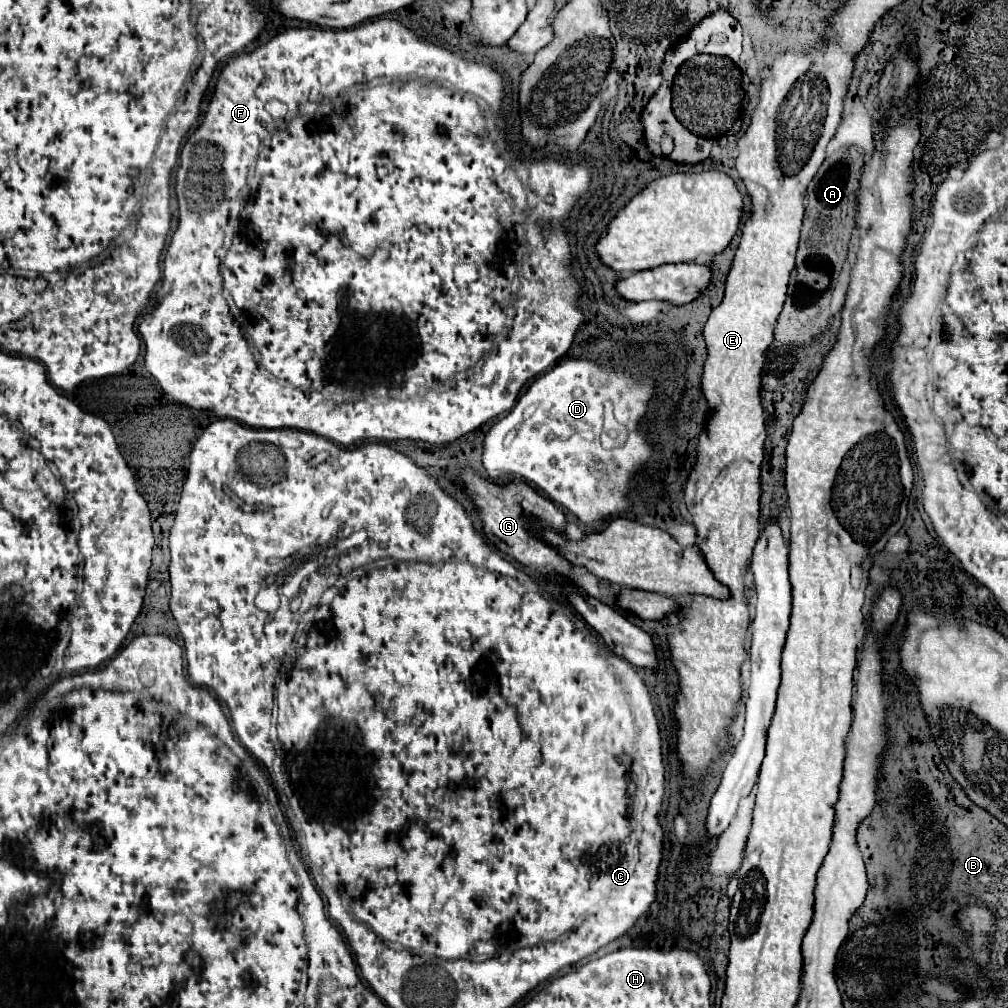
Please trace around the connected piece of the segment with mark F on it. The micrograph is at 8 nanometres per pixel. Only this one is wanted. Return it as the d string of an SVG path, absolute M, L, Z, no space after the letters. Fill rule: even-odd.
M375 19L375 21L367 21L367 23L361 23L361 25L357 25L357 27L351 27L351 29L325 29L325 27L305 27L305 29L287 29L287 31L283 31L283 33L279 33L279 35L277 35L277 37L273 37L273 39L271 39L271 41L269 41L269 43L265 43L265 45L261 45L261 47L257 47L257 49L255 49L255 51L251 51L251 53L243 53L243 55L237 55L237 57L235 57L235 59L231 59L231 61L229 61L229 63L227 63L227 65L225 65L225 69L223 69L223 71L221 71L221 75L219 75L219 81L217 81L217 89L215 89L215 95L213 95L213 99L211 99L211 101L209 101L209 107L207 107L207 115L205 115L205 117L203 117L203 123L201 123L201 125L199 125L199 127L197 127L197 129L195 129L195 131L193 131L193 133L191 133L191 135L189 135L189 137L187 137L187 141L185 141L185 145L183 145L183 151L181 151L181 165L179 165L179 169L177 169L177 173L175 173L175 191L177 191L177 199L179 199L179 227L177 227L177 231L175 231L175 233L173 233L173 237L171 237L171 243L169 243L169 247L167 247L167 255L165 255L165 261L163 261L163 283L161 283L161 289L159 289L159 291L157 291L157 299L155 299L155 305L153 305L153 309L149 309L149 313L147 313L147 315L145 315L145 317L143 317L143 319L141 319L141 323L139 323L139 333L141 333L141 335L143 335L143 341L145 341L145 345L147 345L147 353L145 353L145 367L147 367L147 371L149 371L149 373L151 373L151 375L153 375L153 379L155 379L155 381L157 381L157 383L159 383L159 385L161 385L161 389L163 389L163 391L165 391L165 394L166 394L166 395L169 395L169 397L171 397L171 399L175 399L175 401L177 401L177 403L179 403L179 405L185 405L185 407L191 407L191 409L199 409L199 411L213 411L213 413L215 413L215 415L217 415L217 417L229 417L229 419L237 419L237 421L239 421L239 423L245 423L245 425L249 425L249 427L255 427L255 429L259 429L259 427L263 427L263 429L283 429L283 427L287 427L287 429L301 429L301 431L309 431L309 433L315 433L315 435L319 435L319 437L325 437L325 439L329 439L329 441L337 441L337 443L341 443L341 445L345 445L345 447L351 447L351 445L353 445L353 443L357 443L357 442L359 442L359 441L362 441L362 442L367 442L367 440L368 440L368 442L384 442L384 441L385 441L385 440L389 440L389 441L399 441L399 439L413 439L413 441L427 441L427 443L433 443L433 445L441 445L441 443L451 443L451 441L455 441L455 439L459 439L459 437L461 437L461 435L467 435L467 433L471 433L471 431L475 431L475 429L479 429L479 427L481 427L481 425L485 425L485 423L487 423L487 421L489 421L489 419L493 419L493 417L497 417L497 415L501 415L501 413L505 413L505 411L509 411L509 409L511 409L511 407L513 407L513 405L515 405L515 401L517 401L517 395L519 395L519 391L521 391L521 387L523 387L523 385L525 385L525 383L527 383L527 381L529 381L529 377L537 377L537 375L539 375L539 373L543 373L543 371L547 371L547 369L549 369L549 367L551 367L551 365L553 365L553 363L555 363L555 361L557 361L557 359L559 359L559 357L563 357L563 355L565 355L565 353L567 353L567 349L569 349L569 347L571 347L571 343L573 343L573 339L575 339L575 333L577 333L577 329L579 329L579 327L581 327L581 325L583 325L583 323L585 323L585 315L583 315L583 311L581 311L581 307L579 307L579 301L581 301L581 293L583 293L583 289L581 289L581 285L579 285L579 283L577 283L577 281L575 281L575 277L573 277L573 273L571 273L571 259L573 259L573 253L571 253L571 247L569 247L569 231L567 231L567 227L565 227L565 221L567 221L567 219L569 219L569 213L571 213L571 209L573 209L573 207L575 207L575 205L577 205L577 201L579 201L579 199L581 199L581 195L585 195L585 193L587 193L587 191L589 191L589 185L591 185L591 171L589 171L589 167L585 167L585 165L583 165L583 163L573 163L573 161L569 161L569 159L543 159L543 161L531 161L531 162L530 162L530 163L525 163L525 162L523 162L523 161L521 161L521 160L520 160L520 159L519 159L519 158L517 158L517 157L516 157L516 155L515 155L515 154L514 154L514 152L513 152L513 151L511 151L511 150L510 150L510 148L509 148L509 152L508 152L508 150L507 150L507 144L506 144L506 142L505 142L505 139L504 139L504 135L503 135L503 134L501 134L501 131L500 131L500 130L501 130L501 129L504 129L504 127L505 127L505 120L504 120L504 118L503 118L503 117L502 117L502 116L501 116L501 114L500 114L500 111L501 111L501 109L502 109L502 103L503 103L503 98L504 98L504 97L505 97L505 89L503 89L503 79L501 79L501 75L499 75L499 73L497 73L497 71L495 71L495 69L493 69L493 67L491 67L491 65L485 65L485 63L477 63L477 61L467 61L467 59L463 59L463 57L459 57L459 55L455 55L455 53L453 53L453 51L449 51L449 49L445 49L445 47L443 47L443 45L435 45L435 43L433 43L433 41L431 41L431 39L427 39L427 37L423 37L423 35L419 35L419 33L415 33L415 31L413 31L413 29L409 29L409 27L405 27L405 25L403 25L403 23L401 23L401 21L395 21L395 19ZM377 77L383 77L383 79L413 79L413 81L405 81L405 83L379 83L379 85L375 85L375 86L374 86L374 87L366 87L366 88L364 88L364 89L361 89L361 90L359 90L359 91L358 91L358 92L357 92L357 94L356 94L356 95L344 95L344 94L346 94L346 93L347 93L347 91L348 91L348 90L349 90L349 87L355 87L355 85L357 85L357 83L369 83L369 81L371 81L371 79L377 79ZM323 95L337 95L337 97L333 97L333 99L325 99L325 103L321 103L321 107L317 107L317 115L309 115L309 111L313 111L313 105L311 105L311 101L315 101L315 103L316 103L316 104L318 104L318 103L319 103L319 98L320 98L320 99L321 99L321 98L323 98ZM291 119L293 119L293 123L289 123L289 131L277 131L277 121L275 121L275 120L281 120L281 121L280 121L280 122L279 122L279 125L285 125L285 120L286 120L286 121L291 121ZM467 139L469 139L469 149L473 149L473 157L467 157ZM527 170L529 170L529 171L531 171L531 177L529 177L529 189L530 189L530 190L531 190L531 191L533 191L533 193L535 193L535 195L537 195L537 197L539 197L539 203L537 203L537 201L536 201L536 196L534 196L534 194L531 194L531 193L530 193L530 194L529 194L529 195L528 195L528 193L527 193L527 190L526 190L526 188L525 188L525 184L524 184L524 182L523 182L523 181L522 181L522 180L521 180L521 179L520 179L520 175L517 175L517 173L516 173L516 171L527 171ZM536 203L537 203L537 207L535 207L535 211L533 211L533 213L532 213L532 211L528 211L528 208L529 208L529 207L527 207L527 206L532 206L532 207L533 207L533 206L535 206L535 204L536 204ZM530 217L531 217L531 225L529 225L529 227L527 227L527 228L525 228L525 221L527 221L527 219L529 219L529 218L530 218ZM226 227L237 227L237 229L235 229L235 235L233 235L233 239L231 239L231 247L229 247L229 249L227 249L227 255L225 255L225 257L223 257L223 261L221 261L221 259L219 259L219 256L218 256L218 255L217 255L217 250L219 250L219 247L221 247L221 245L222 245L222 246L223 246L223 244L224 244L224 242L227 242L227 239L228 239L228 238L227 238L227 232L226 232ZM528 241L529 241L529 245L531 245L531 253L529 253L529 257L527 257L527 261L525 261L525 270L523 270L523 268L521 268L521 261L522 261L522 259L523 259L523 256L524 256L524 254L525 254L525 253L526 253L526 250L527 250L527 247L528 247L528 246L529 246L529 245L528 245L528 244L527 244L527 242L528 242ZM219 261L221 261L221 263L223 263L223 267L225 267L225 271L223 271L223 277L221 277L221 273L219 273ZM520 272L525 272L525 274L524 274L524 275L525 275L525 279L523 279L523 287L521 287L521 291L519 291L519 295L521 295L521 301L517 301L517 303L515 303L515 309L517 309L517 315L515 315L515 321L513 321L513 327L511 327L511 331L509 331L509 337L508 337L508 325L507 325L507 315L505 315L505 313L503 313L503 311L501 311L501 299L505 299L505 295L509 295L509 293L511 293L511 281L513 281L513 279L514 279L514 278L516 278L516 276L517 276L517 275L518 275L518 274L520 274ZM223 287L225 287L225 289L227 289L227 291L229 291L229 293L231 293L231 297L233 297L233 301L235 301L235 305L237 305L237 309L239 309L239 317L237 317L237 321L239 321L239 325L241 325L241 329L243 329L243 331L245 331L245 333L247 333L247 337L249 337L249 339L251 339L251 345L253 345L253 347L255 347L255 349L257 349L257 351L259 351L259 355L261 355L261 363L265 363L265 369L267 369L267 371L269 371L269 373L273 373L273 377L277 377L277 379L281 379L281 381L289 381L289 383L291 383L291 385L295 385L295 387L297 387L297 389L295 389L295 387L291 387L291 385L281 385L281 383L279 383L279 381L273 381L273 379L269 379L269 375L267 375L267 373L265 373L265 371L263 371L263 369L259 369L259 365L257 365L257 363L255 363L255 359L253 359L253 353L251 353L251 351L249 351L249 343L247 343L247 341L245 341L245 337L243 337L243 335L241 335L241 329L239 329L239 325L237 325L237 323L235 323L235 321L233 321L233 317L231 317L231 313L229 313L229 307L227 307L227 303L225 303L225 299L223 299ZM479 369L481 369L481 373L477 373L477 375L471 375L471 377L469 377L469 379L459 379L459 381L457 381L457 383L455 383L455 387L445 387L445 383L447 383L447 381L451 381L451 379L455 379L455 375L459 375L459 373L465 373L465 371L469 371L469 373L473 373L473 371L479 371ZM325 385L330 385L330 389L331 389L331 391L334 391L334 390L335 390L335 393L336 393L336 389L335 389L335 387L345 387L345 389L351 389L351 391L361 391L361 393L363 393L363 391L369 391L369 389L375 389L375 387L381 387L381 396L374 396L374 395L372 395L372 396L371 396L371 405L367 405L367 403L363 403L363 402L364 402L364 401L365 401L365 402L367 402L367 401L368 401L368 399L367 399L367 398L366 398L366 397L358 397L358 398L357 398L357 399L358 399L358 400L357 400L357 403L345 403L345 402L344 402L344 396L336 396L336 395L335 395L335 396L334 396L334 395L333 395L333 398L330 398L330 399L333 399L333 400L334 400L334 401L327 401L327 399L323 399L323 395L321 395L321 389L323 389L323 387L325 387Z

